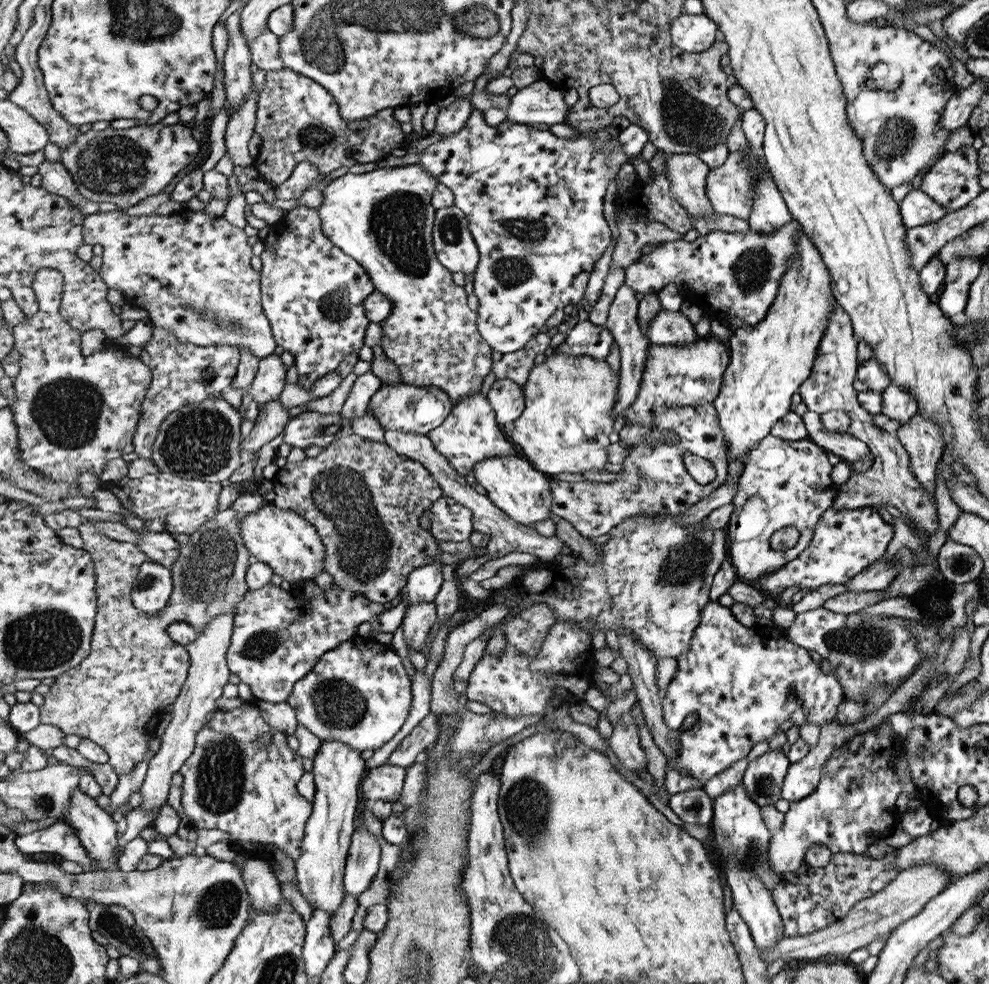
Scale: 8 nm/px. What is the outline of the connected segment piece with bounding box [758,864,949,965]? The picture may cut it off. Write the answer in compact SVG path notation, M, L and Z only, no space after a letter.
M923 864L901 870L880 892L859 900L848 914L839 921L828 925L820 931L805 936L786 937L778 940L772 949L758 950L758 956L767 965L778 959L787 959L790 963L800 963L803 960L820 960L827 955L849 956L854 950L867 948L879 937L886 937L899 924L918 914L924 905L935 898L947 887L947 874L936 865Z

